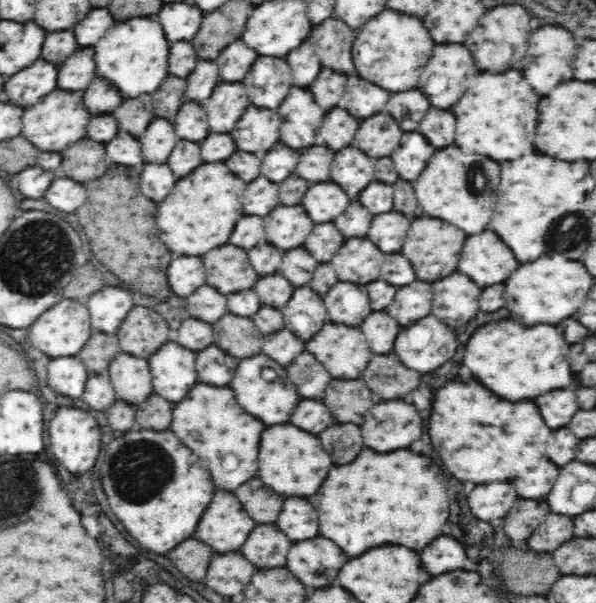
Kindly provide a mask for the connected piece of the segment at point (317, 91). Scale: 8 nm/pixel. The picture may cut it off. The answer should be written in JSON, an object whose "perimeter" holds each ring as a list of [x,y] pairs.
{"perimeter":[[[323,68],[321,74],[317,76],[317,80],[309,86],[309,90],[313,92],[313,96],[321,108],[331,110],[341,100],[345,84],[347,84],[347,78],[343,74],[335,74],[333,70]]]}

